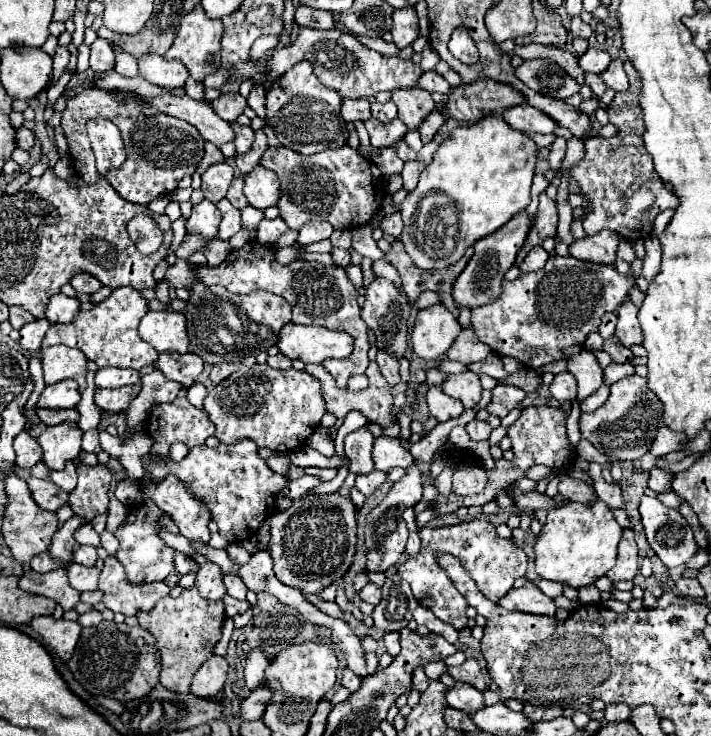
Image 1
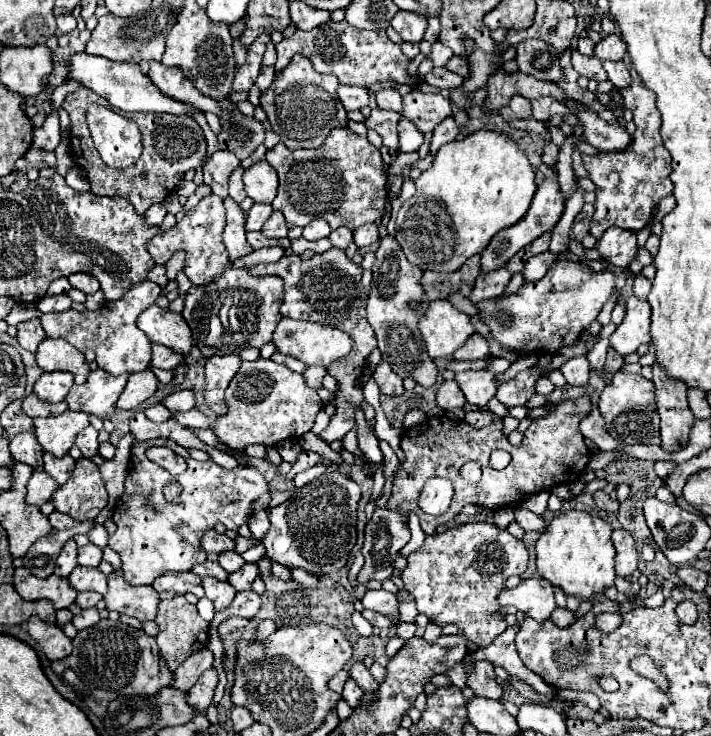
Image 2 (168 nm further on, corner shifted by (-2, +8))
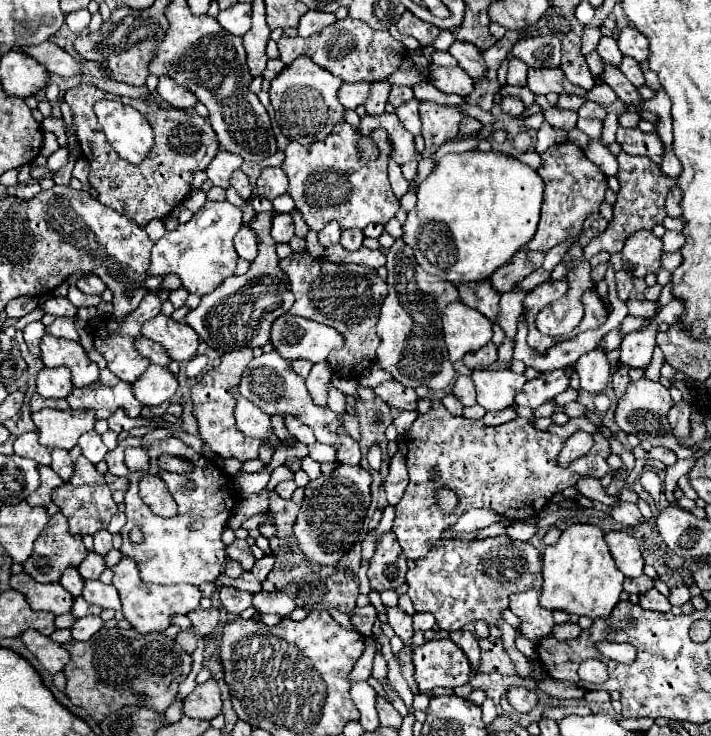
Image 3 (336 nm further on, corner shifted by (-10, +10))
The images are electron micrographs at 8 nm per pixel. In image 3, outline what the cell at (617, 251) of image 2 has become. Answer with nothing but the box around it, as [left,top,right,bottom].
[622,231,662,279]

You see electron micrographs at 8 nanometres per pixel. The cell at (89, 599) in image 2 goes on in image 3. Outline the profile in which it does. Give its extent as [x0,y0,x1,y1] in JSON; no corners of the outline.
[72,597,102,619]

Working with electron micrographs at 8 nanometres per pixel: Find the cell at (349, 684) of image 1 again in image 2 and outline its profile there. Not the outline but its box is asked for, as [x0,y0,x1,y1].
[342,677,362,707]

